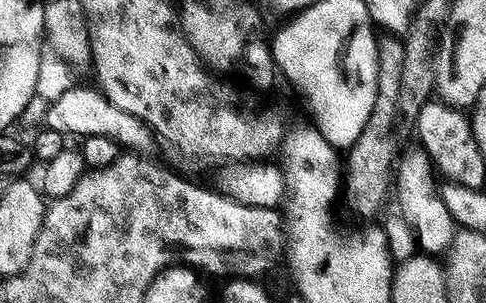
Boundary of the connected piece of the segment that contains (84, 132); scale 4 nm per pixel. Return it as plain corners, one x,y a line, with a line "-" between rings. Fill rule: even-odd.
75,84
60,95
42,117
45,127
56,130
57,133
66,136
72,134
77,138
92,136
106,136
113,140
119,147
134,153
135,155
150,156
158,146
157,137
146,124
140,122
135,115
128,114
108,101
97,87
81,86

